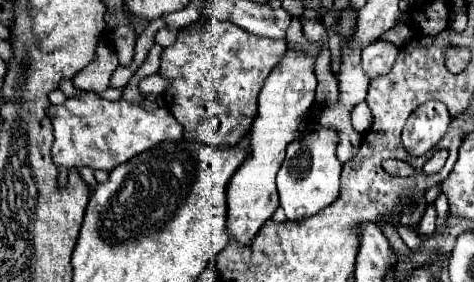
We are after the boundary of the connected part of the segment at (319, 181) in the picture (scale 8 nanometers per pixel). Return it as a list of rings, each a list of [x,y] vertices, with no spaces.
[[[319,124],[305,130],[295,142],[287,146],[287,156],[277,172],[277,192],[281,200],[281,208],[285,210],[289,220],[307,218],[317,214],[339,196],[339,178],[341,178],[341,162],[335,156],[335,130],[327,130]]]

